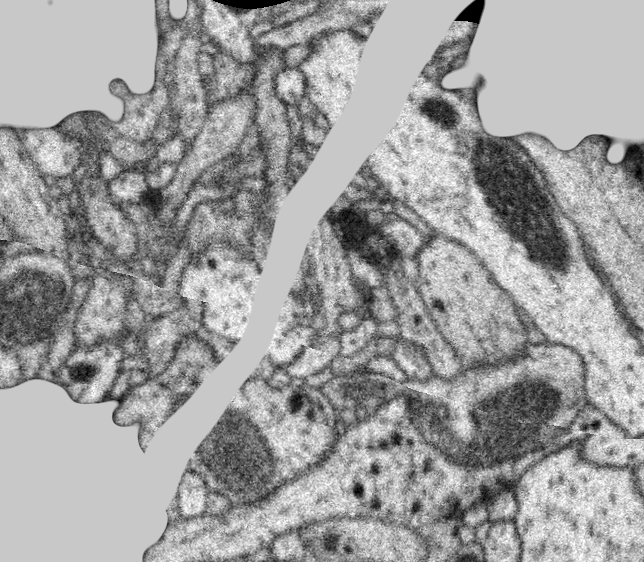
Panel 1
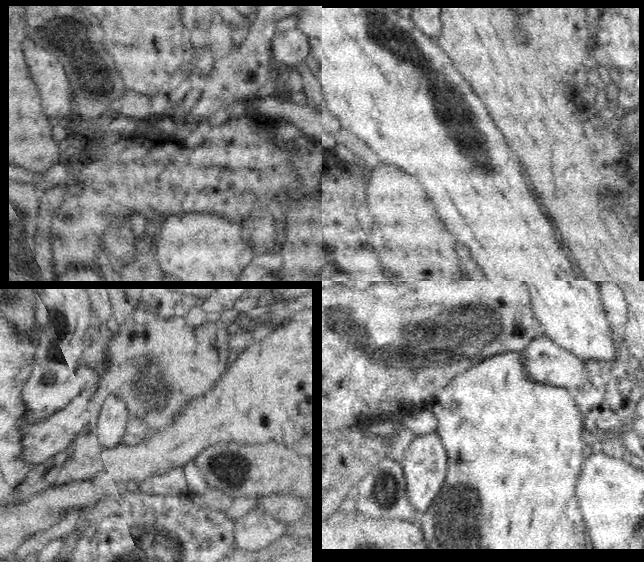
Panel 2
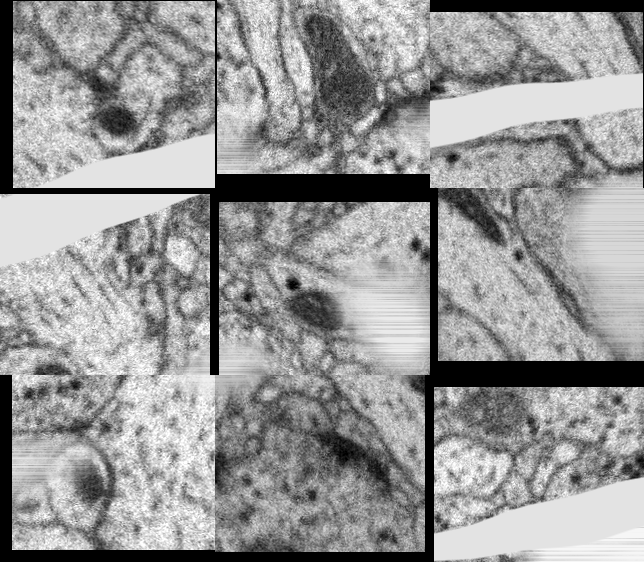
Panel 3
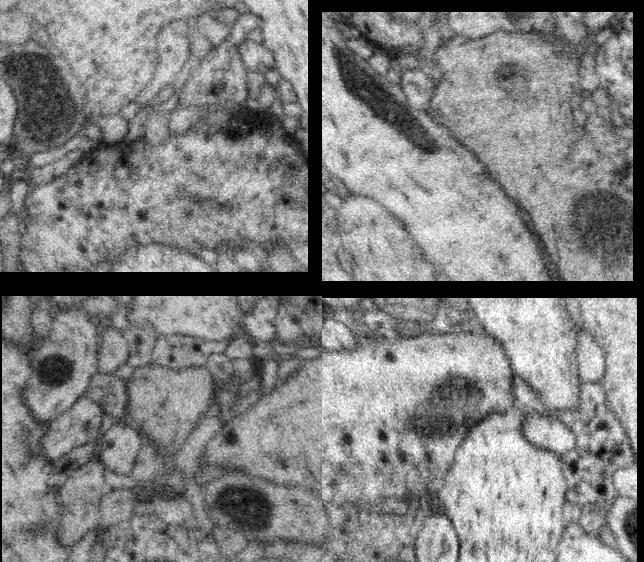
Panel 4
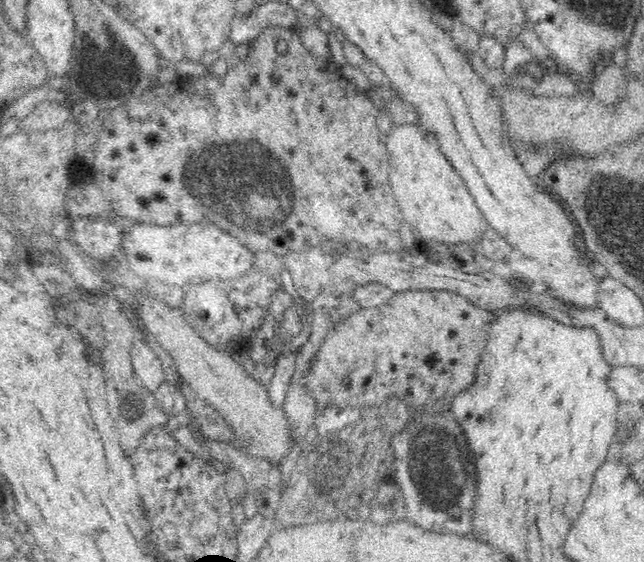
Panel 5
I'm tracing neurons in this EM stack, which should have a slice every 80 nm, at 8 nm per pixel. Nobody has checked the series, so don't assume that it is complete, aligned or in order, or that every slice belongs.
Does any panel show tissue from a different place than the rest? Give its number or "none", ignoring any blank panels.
none

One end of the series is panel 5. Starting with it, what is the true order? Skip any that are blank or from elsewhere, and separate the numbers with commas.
5, 3, 4, 2, 1

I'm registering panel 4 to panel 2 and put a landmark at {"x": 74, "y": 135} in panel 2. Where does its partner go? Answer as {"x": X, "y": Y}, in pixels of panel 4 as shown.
{"x": 22, "y": 164}

